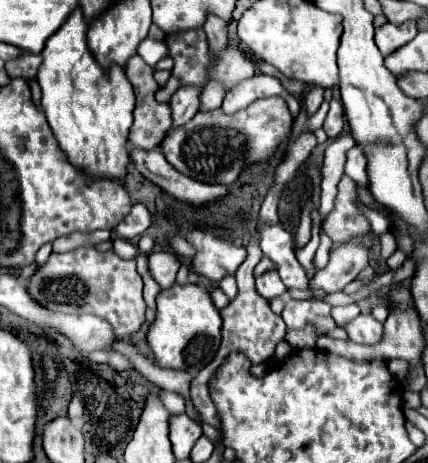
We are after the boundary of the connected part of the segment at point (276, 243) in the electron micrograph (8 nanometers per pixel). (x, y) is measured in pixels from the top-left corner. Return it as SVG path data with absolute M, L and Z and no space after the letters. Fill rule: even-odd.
M279 223L261 229L261 251L275 261L281 281L287 289L307 289L309 279L305 269L295 257L291 233L287 233Z

